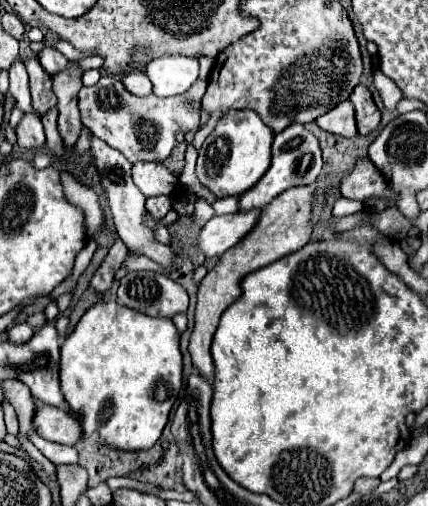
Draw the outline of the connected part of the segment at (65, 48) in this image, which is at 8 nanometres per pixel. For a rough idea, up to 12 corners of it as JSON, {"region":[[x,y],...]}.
{"region":[[65,40],[54,47],[70,62],[95,56],[92,52],[79,52]]}

